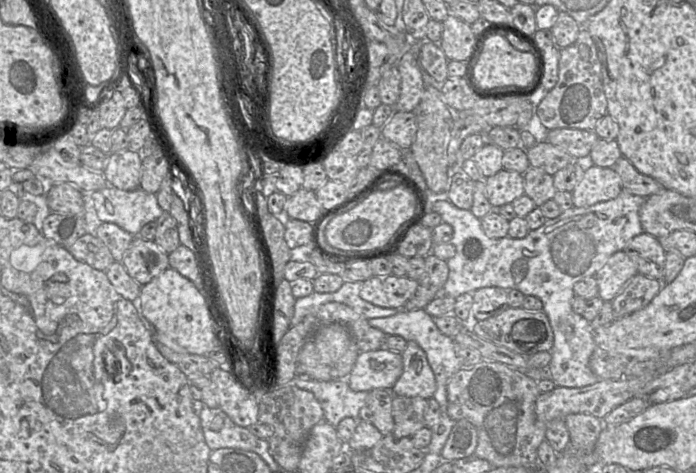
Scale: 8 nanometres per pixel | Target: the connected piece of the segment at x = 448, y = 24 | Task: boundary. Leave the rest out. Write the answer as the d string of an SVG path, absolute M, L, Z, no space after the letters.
M449 14L442 22L442 34L439 46L447 59L469 62L477 42L471 25L460 18Z

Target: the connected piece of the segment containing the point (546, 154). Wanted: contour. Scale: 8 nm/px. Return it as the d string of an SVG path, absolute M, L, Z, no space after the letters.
M540 140L529 148L527 157L530 167L541 169L550 175L554 175L574 160L569 153L546 140Z

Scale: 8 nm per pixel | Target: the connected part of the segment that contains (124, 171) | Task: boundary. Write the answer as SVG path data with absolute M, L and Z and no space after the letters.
M123 149L107 156L103 170L107 184L121 190L134 190L141 180L142 159L137 152Z

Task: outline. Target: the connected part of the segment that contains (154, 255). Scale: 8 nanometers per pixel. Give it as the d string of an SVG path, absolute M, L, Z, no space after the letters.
M134 237L121 263L141 286L149 283L169 267L168 254L153 240Z

